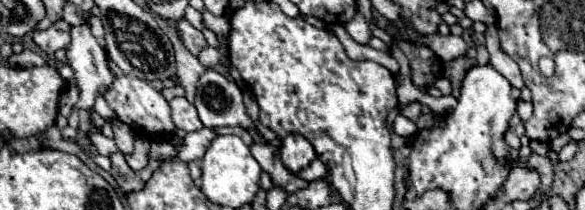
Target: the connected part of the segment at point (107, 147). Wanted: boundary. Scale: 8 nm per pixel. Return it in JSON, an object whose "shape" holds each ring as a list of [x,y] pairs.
{"shape":[[[90,121],[90,129],[88,129],[88,137],[92,139],[92,145],[98,149],[100,155],[112,155],[112,153],[118,153],[120,149],[116,149],[116,141],[112,137],[106,137],[100,127],[96,127],[92,121]]]}

